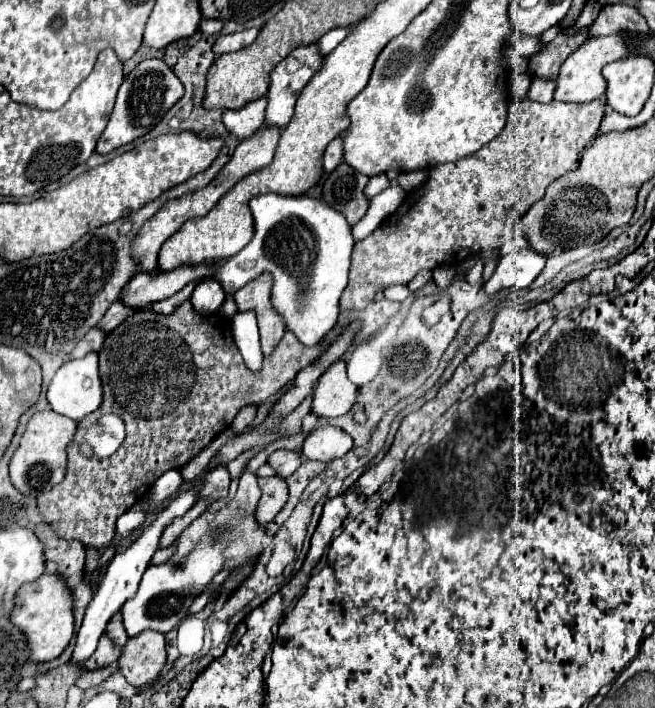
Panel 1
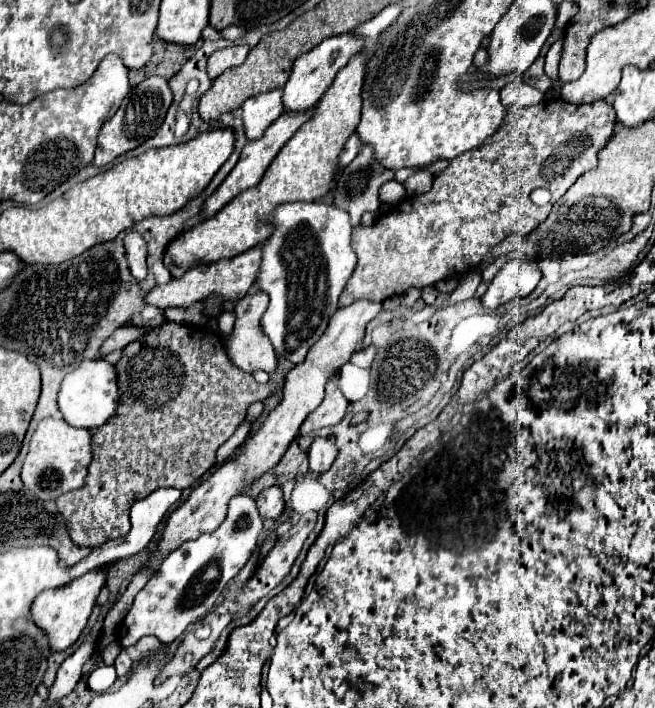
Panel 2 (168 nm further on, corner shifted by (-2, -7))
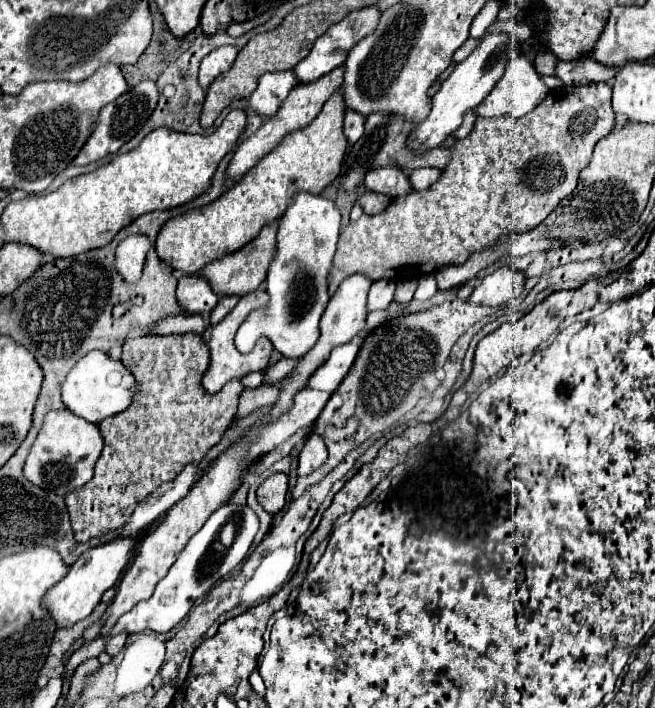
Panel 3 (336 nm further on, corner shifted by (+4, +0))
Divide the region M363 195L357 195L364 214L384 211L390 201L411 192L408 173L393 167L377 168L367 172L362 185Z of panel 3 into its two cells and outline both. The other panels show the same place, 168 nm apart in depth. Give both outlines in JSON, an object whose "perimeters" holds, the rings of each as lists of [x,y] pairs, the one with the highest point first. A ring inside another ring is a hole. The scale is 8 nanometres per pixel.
{"perimeters":[[[[393,167],[377,168],[367,172],[362,189],[383,194],[391,200],[408,195],[412,190],[408,173]]],[[[363,191],[363,195],[360,197],[357,195],[357,202],[361,204],[364,214],[376,214],[380,211],[384,211],[390,204],[391,199],[383,194],[377,194],[375,192]]]]}

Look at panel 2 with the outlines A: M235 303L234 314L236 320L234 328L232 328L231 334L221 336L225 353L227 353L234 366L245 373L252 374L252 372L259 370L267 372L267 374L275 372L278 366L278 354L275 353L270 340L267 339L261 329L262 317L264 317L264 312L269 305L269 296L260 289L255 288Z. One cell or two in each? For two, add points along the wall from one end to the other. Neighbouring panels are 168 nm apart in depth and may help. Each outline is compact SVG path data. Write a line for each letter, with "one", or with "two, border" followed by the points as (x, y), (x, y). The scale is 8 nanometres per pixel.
A: one

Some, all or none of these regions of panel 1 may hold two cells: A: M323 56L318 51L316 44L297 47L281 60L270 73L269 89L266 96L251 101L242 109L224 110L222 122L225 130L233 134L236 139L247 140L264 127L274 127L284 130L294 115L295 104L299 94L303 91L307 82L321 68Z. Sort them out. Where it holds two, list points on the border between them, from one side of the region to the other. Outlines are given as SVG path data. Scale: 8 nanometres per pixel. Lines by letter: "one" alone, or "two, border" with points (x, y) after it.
A: two, border (266, 96), (264, 111), (264, 125)

